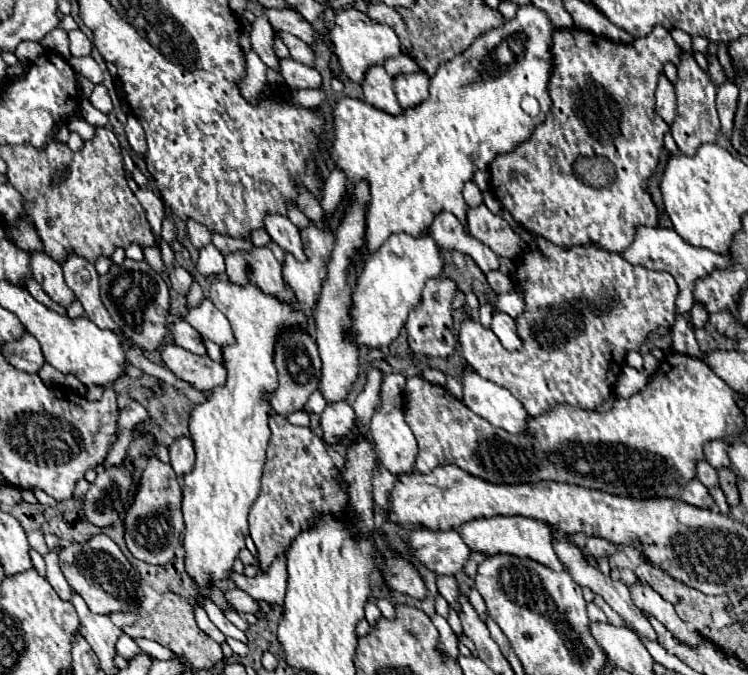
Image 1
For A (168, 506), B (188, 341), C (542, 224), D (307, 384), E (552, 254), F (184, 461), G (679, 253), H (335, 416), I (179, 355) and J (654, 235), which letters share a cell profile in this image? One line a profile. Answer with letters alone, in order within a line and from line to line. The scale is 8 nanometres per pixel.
A
B
C
D
E
F
G J
H
I

